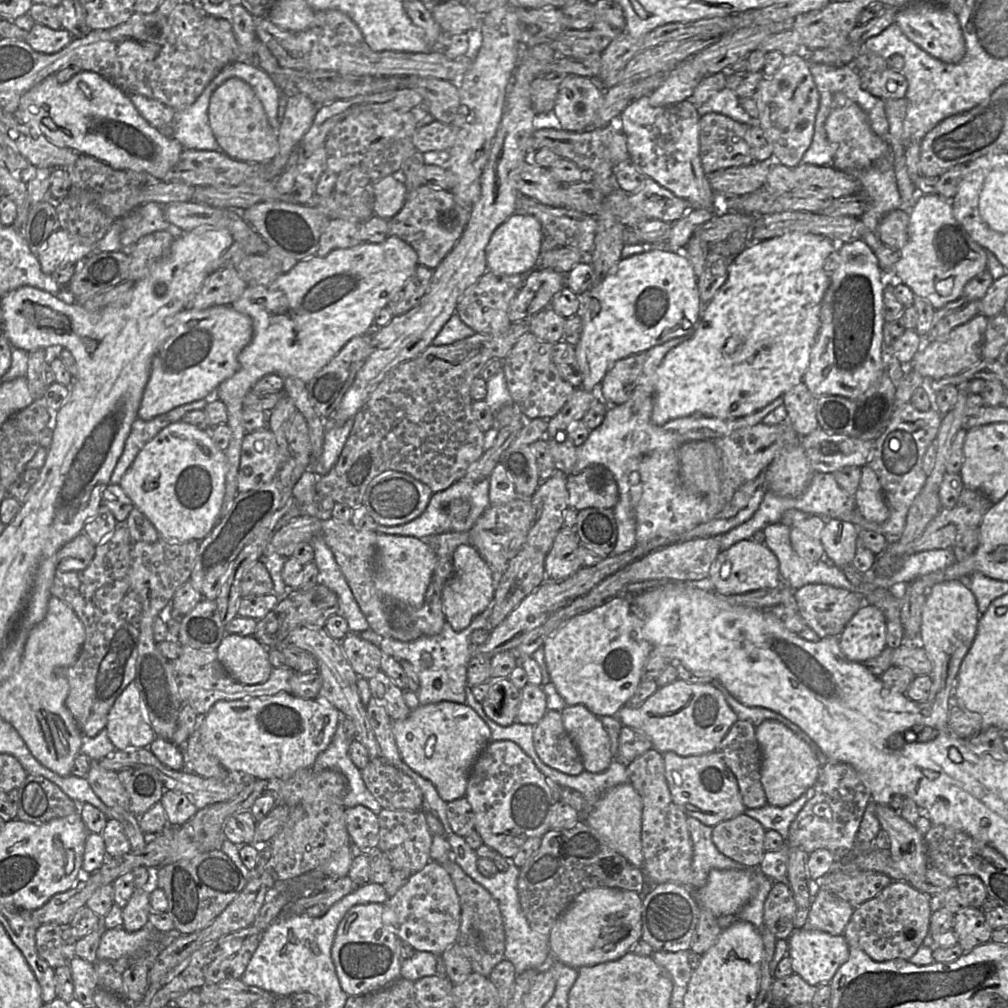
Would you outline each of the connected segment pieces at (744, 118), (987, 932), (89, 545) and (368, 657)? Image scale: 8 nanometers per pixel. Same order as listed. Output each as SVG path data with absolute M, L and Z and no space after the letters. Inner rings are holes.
M727 87L715 92L705 103L697 107L697 112L700 117L707 113L723 114L747 126L756 123L756 120L741 107L739 97Z
M964 908L954 915L952 929L964 952L991 941L993 929L987 924L981 908Z
M81 532L57 552L56 565L63 562L65 571L84 570L94 558L95 546L88 536Z
M349 632L342 639L341 648L357 676L368 680L381 671L382 651L359 634Z

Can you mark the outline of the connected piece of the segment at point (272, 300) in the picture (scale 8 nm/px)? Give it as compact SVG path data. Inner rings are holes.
M396 236L388 237L382 243L361 243L347 249L334 249L325 257L312 256L298 262L291 271L278 276L267 286L247 286L243 294L232 303L237 312L246 314L253 321L251 342L238 355L239 369L222 382L214 398L222 401L227 408L227 425L231 430L231 441L226 449L227 474L223 511L228 511L238 494L237 476L241 460L242 442L246 435L243 427L243 400L252 391L257 381L268 374L296 377L308 383L332 358L354 337L367 334L374 328L377 311L386 307L393 296L412 277L419 265L416 251Z

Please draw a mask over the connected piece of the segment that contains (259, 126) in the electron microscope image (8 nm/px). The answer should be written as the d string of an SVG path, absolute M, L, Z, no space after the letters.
M230 78L211 95L208 117L221 152L232 159L270 164L279 150L278 136L268 122L264 107L253 88L239 78Z

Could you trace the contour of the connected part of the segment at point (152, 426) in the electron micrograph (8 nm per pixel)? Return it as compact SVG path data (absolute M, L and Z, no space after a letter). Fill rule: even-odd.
M202 399L176 407L169 412L158 415L150 421L136 418L131 426L131 431L110 478L110 484L119 484L122 476L129 469L140 450L150 442L162 429L172 423L181 421L189 412L203 410L209 399Z

